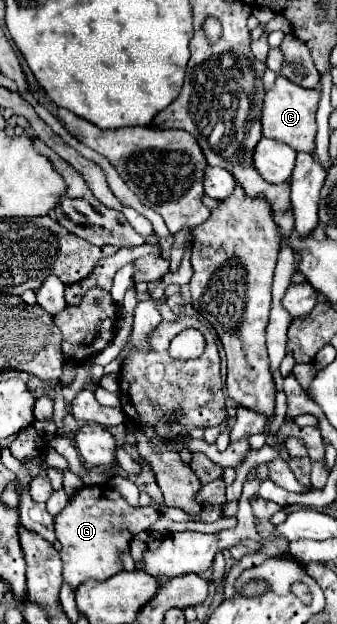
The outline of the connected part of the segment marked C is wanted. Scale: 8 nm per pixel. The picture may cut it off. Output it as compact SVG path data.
M278 74L274 86L266 90L264 96L264 110L262 110L262 136L280 140L294 150L312 152L314 150L314 136L316 136L316 108L318 108L320 94L318 90L308 90L288 82L282 74Z

